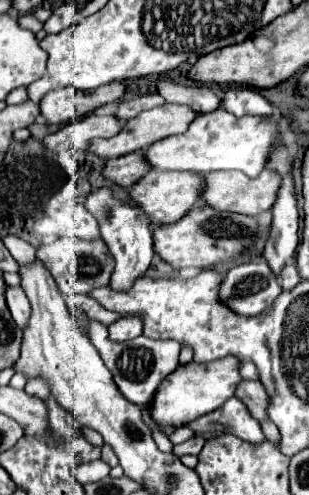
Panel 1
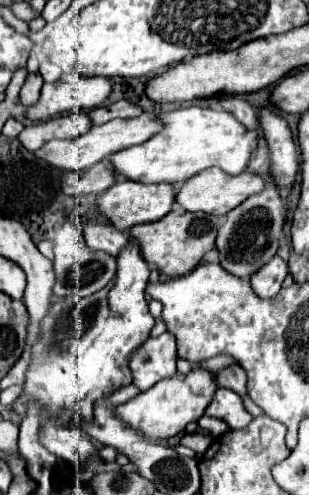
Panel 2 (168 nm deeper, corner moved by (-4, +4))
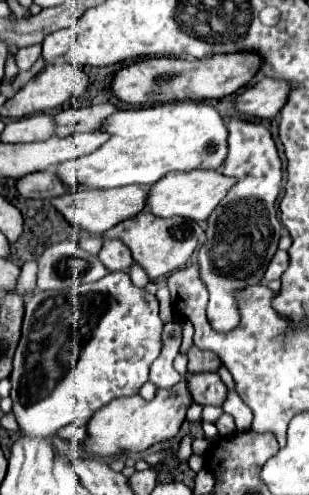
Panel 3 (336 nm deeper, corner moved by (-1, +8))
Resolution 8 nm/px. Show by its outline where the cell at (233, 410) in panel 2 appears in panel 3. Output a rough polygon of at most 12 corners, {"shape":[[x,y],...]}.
{"shape":[[213,372],[187,374],[193,402],[221,406],[227,386]]}

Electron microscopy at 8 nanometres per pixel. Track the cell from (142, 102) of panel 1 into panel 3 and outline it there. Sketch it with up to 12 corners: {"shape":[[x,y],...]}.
{"shape":[[113,104],[55,114],[55,136],[97,130]]}

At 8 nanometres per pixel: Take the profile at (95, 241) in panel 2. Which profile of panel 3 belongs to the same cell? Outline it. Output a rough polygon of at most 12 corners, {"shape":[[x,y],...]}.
{"shape":[[105,240],[99,260],[109,272],[129,274],[129,248]]}

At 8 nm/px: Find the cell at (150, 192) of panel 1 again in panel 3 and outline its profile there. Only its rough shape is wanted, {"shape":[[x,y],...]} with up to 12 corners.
{"shape":[[141,186],[51,200],[75,228],[101,236],[145,208]]}

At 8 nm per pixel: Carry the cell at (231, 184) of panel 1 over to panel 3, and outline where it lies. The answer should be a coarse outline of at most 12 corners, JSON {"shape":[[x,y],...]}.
{"shape":[[217,170],[169,172],[147,192],[159,218],[207,220],[235,184]]}

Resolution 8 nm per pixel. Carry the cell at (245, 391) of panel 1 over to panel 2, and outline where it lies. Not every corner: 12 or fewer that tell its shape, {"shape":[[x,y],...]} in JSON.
{"shape":[[234,364],[216,372],[222,388],[240,396],[246,392],[246,372]]}

